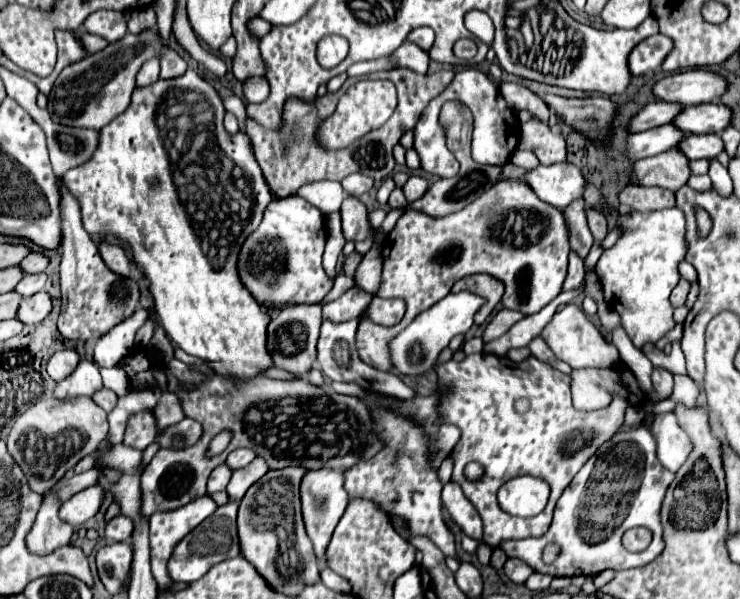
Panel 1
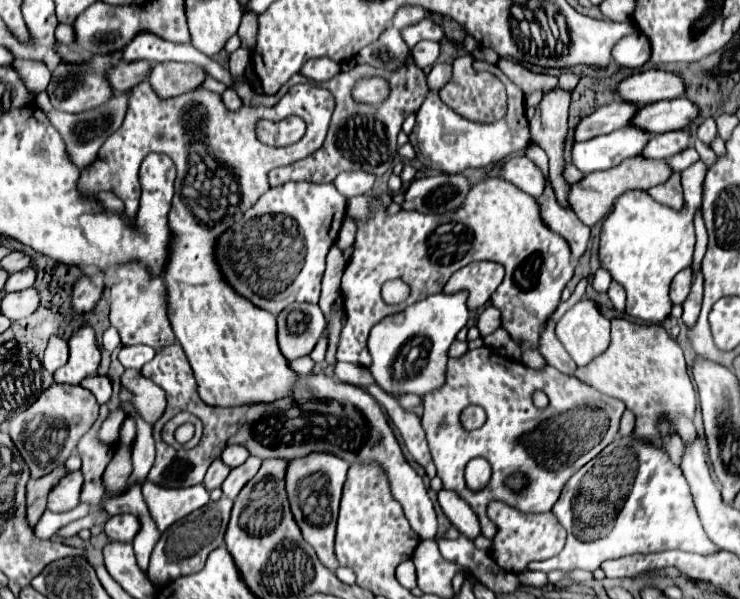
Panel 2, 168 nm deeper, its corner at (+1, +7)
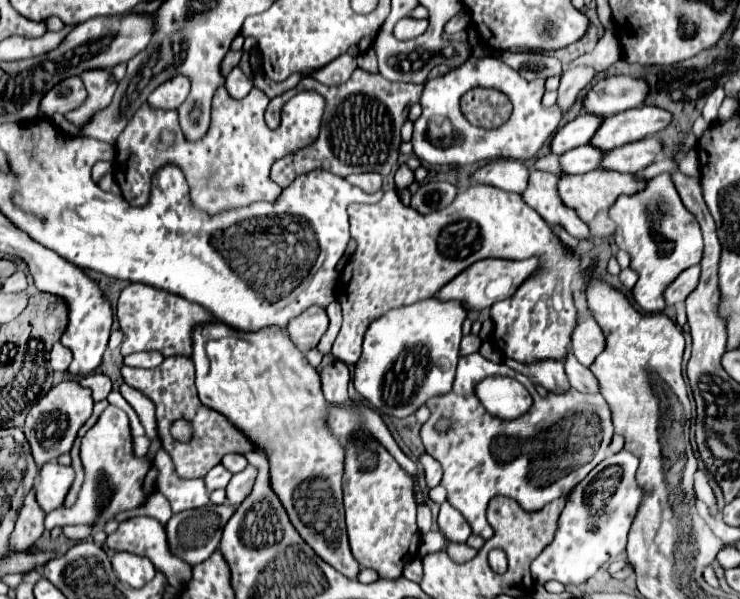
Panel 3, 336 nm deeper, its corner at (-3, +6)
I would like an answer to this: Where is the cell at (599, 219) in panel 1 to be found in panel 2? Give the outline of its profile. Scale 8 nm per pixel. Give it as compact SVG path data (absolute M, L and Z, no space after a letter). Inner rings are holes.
M641 156L635 158L627 158L621 164L601 170L601 172L591 172L587 176L583 176L583 180L579 180L577 184L571 184L571 192L567 194L567 200L571 204L571 208L575 210L575 214L579 216L579 220L587 226L597 224L599 220L603 220L613 202L627 190L649 190L657 184L661 184L663 180L667 180L671 176L671 168L667 166L665 160L647 160Z

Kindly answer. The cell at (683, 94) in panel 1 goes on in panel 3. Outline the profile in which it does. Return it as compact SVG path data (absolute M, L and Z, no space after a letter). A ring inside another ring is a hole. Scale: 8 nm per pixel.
M605 77L597 85L593 85L583 105L589 113L597 113L601 117L611 117L627 109L635 109L643 105L649 97L649 83L645 79L635 77Z

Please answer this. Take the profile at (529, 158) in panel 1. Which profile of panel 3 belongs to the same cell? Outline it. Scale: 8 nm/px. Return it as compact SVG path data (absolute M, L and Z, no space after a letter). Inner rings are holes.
M531 169L531 185L527 187L527 193L523 193L523 201L539 211L539 215L551 225L551 227L563 227L571 237L585 241L589 239L589 227L579 219L573 207L565 205L557 191L559 179L547 171Z

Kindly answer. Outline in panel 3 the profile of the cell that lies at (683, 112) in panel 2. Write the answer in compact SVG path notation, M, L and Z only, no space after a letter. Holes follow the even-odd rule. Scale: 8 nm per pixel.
M655 105L635 107L629 111L617 113L615 117L603 119L603 125L599 127L599 133L595 133L591 143L595 147L611 151L615 147L657 135L667 125L671 125L671 121L673 121L673 115L661 107L655 107Z

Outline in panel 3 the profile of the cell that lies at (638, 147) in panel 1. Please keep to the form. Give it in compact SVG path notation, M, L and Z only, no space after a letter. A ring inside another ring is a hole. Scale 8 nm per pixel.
M587 143L587 145L581 145L581 147L575 147L567 153L563 153L559 157L561 161L561 167L567 175L571 173L589 173L593 169L599 169L601 167L601 161L605 157L605 151Z

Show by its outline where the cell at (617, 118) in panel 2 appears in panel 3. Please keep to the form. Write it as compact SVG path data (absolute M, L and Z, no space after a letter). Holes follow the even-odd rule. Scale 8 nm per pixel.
M581 113L577 119L569 121L565 127L561 127L557 131L557 135L551 141L551 151L555 155L563 155L569 149L587 145L593 139L593 135L597 133L601 123L603 123L603 117L599 117L595 113Z

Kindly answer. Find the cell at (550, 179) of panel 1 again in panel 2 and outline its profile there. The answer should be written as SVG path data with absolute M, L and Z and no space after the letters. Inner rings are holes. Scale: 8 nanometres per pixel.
M517 156L517 158L507 160L503 164L501 178L515 184L519 190L531 194L533 198L539 198L545 190L543 172L527 156Z

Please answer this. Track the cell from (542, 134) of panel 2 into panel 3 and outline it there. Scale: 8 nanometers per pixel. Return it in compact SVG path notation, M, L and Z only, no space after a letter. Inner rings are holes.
M577 67L577 69L563 73L561 85L557 89L557 93L559 93L557 105L563 113L567 113L571 109L571 105L575 103L579 93L591 83L593 77L595 77L595 71L591 67Z

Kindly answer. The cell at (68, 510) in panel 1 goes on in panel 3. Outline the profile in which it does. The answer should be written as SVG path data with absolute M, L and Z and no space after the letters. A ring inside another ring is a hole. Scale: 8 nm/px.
M55 461L43 465L41 481L35 491L37 491L37 501L45 513L63 507L73 481L75 481L75 471L71 467L63 467Z

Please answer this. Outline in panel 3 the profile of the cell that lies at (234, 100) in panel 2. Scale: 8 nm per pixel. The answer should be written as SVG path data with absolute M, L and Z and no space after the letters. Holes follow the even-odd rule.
M235 67L227 77L225 77L225 89L229 91L229 95L233 99L243 99L251 89L253 89L253 81L243 75L243 71L239 67Z

